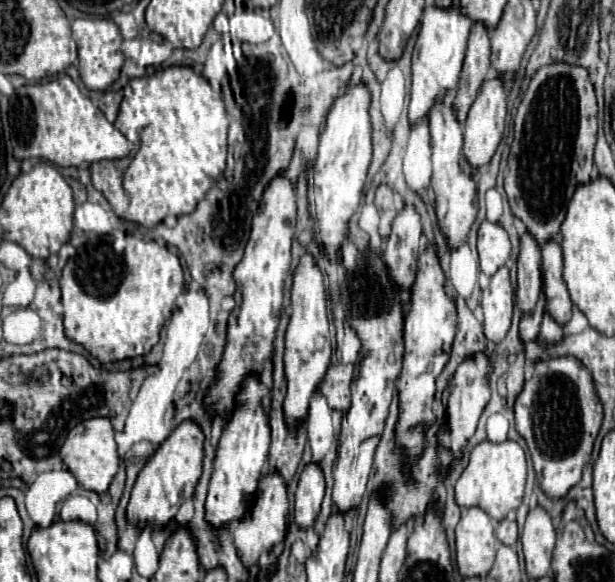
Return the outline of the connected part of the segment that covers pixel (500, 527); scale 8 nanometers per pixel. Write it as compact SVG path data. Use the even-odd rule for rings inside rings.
M504 519L496 525L496 535L504 545L514 545L518 541L518 525L514 519Z

